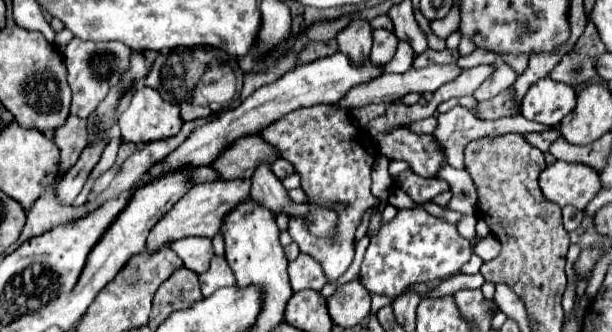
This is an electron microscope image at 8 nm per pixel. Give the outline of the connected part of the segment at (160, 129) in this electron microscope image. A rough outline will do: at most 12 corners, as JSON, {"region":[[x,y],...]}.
{"region":[[140,87],[118,119],[124,141],[182,129],[180,109]]}

